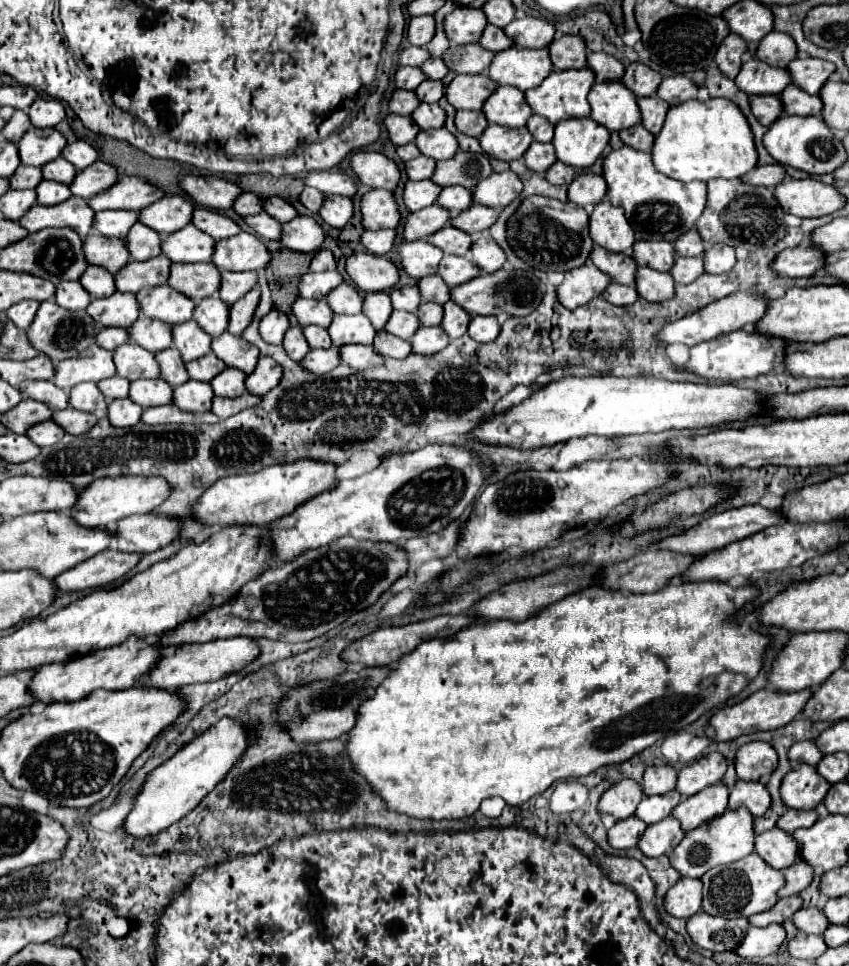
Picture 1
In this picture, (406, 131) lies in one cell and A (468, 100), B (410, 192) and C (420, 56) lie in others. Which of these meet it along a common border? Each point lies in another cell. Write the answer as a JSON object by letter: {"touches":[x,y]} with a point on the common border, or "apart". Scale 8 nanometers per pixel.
{"A":"apart","B":"apart","C":"apart"}

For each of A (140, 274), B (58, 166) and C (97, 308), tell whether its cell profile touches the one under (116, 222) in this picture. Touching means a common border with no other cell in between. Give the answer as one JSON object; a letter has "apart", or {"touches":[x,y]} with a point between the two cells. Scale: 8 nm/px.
{"A":"apart","B":"apart","C":"apart"}

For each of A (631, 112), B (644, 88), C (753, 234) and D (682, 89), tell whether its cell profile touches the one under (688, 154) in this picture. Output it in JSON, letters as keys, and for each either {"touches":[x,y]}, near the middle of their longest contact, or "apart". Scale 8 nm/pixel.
{"A":"apart","B":"apart","C":{"touches":[724,178]},"D":{"touches":[683,102]}}

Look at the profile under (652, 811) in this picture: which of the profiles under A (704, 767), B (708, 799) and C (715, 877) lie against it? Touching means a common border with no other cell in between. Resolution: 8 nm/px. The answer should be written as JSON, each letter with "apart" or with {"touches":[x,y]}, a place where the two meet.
{"A":{"touches":[679,793]},"B":{"touches":[675,805]},"C":"apart"}

